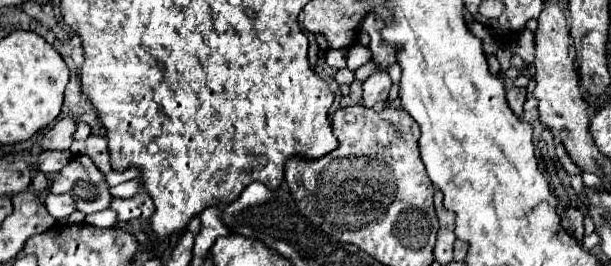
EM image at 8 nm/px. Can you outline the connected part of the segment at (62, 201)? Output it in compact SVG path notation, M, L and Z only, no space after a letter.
M48 193L44 205L46 205L48 213L50 213L56 221L70 217L70 213L76 209L76 207L74 207L74 199L72 199L70 195L54 195L54 193Z

